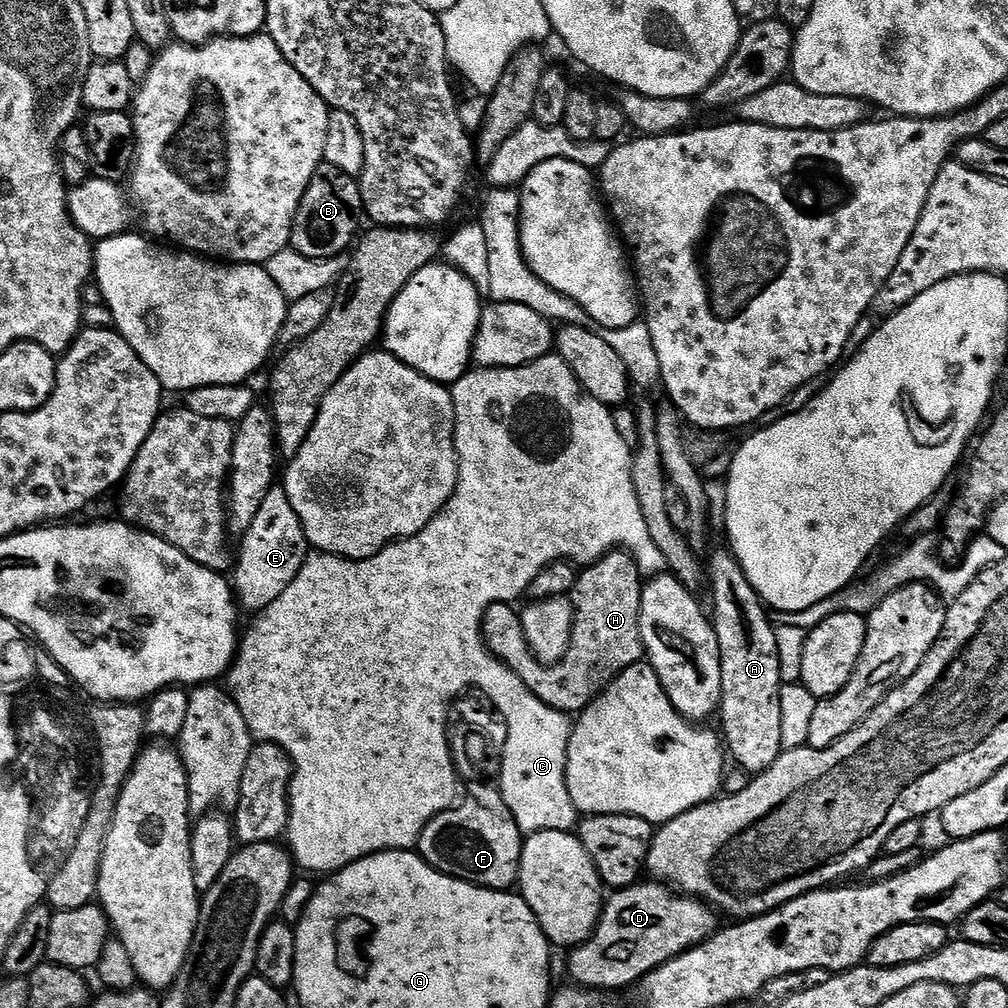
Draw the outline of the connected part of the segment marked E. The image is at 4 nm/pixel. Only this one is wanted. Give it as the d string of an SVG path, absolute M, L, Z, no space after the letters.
M276 484L268 492L253 524L243 534L240 542L242 550L238 552L232 574L234 594L243 609L245 607L254 610L253 612L261 612L285 592L310 555L310 545L301 519L290 505L283 485Z

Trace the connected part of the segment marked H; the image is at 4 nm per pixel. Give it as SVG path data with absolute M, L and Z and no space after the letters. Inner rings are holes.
M617 550L614 552L608 552L605 554L603 558L597 560L594 564L589 564L587 567L583 569L576 577L576 588L570 594L570 599L573 607L575 608L575 620L573 622L573 632L572 632L572 641L569 644L569 649L566 650L566 654L561 658L558 663L553 664L552 666L543 664L535 657L535 654L531 652L530 646L527 644L524 638L523 632L523 622L521 620L521 613L519 611L514 610L515 607L511 603L507 604L496 604L491 605L486 610L486 614L484 615L484 645L488 647L489 652L492 653L496 659L506 665L507 668L510 669L514 674L518 674L518 678L522 678L522 682L529 687L534 695L537 696L546 706L553 708L556 711L565 712L567 714L579 714L584 711L585 708L588 707L589 704L592 703L593 700L596 699L597 696L600 695L601 692L604 691L605 688L608 687L609 684L612 683L613 680L616 679L617 676L623 674L623 672L629 668L630 666L634 666L635 664L641 663L645 659L646 653L644 651L644 643L642 642L642 638L640 637L640 599L642 598L642 594L644 593L644 584L642 583L642 573L639 566L636 565L636 559L633 558L632 553L625 552L623 550Z

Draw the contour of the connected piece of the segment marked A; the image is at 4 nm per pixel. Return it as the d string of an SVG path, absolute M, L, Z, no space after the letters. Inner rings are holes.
M727 547L718 549L709 560L706 560L706 580L707 583L712 583L710 619L718 638L722 662L722 694L718 709L718 720L720 716L720 724L724 727L722 740L726 745L727 755L731 759L733 756L746 771L752 772L748 774L763 774L770 766L774 766L780 753L785 751L782 742L782 702L780 701L782 653L776 641L776 628L768 621L769 609Z

